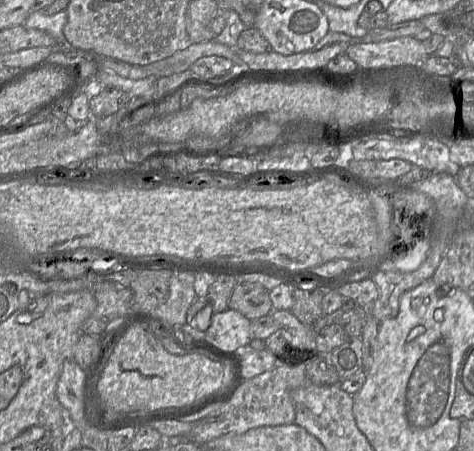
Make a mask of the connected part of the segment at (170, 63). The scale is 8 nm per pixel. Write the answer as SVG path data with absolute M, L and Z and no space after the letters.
M211 40L198 44L192 43L188 48L166 59L141 66L144 66L149 78L160 78L189 70L198 59L207 56L224 57L241 65L236 49Z

